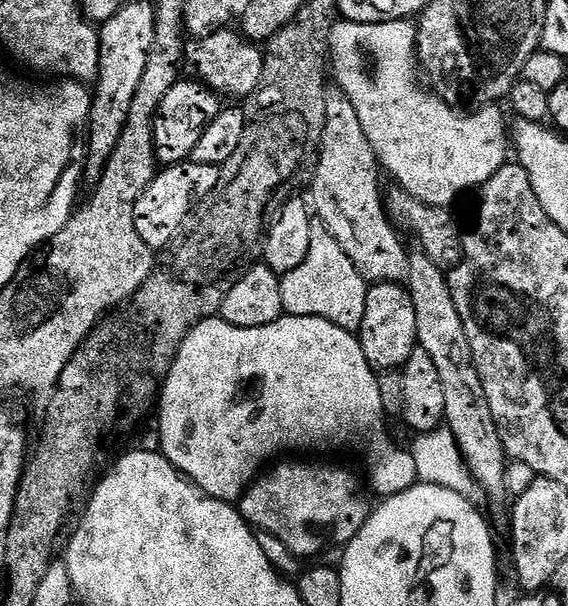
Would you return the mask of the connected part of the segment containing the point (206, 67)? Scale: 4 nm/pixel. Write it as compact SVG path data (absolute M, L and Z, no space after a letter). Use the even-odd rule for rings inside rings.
M222 27L216 29L214 33L208 33L205 37L186 40L184 76L201 82L205 88L212 89L218 95L247 99L259 87L264 70L264 52L236 28Z

